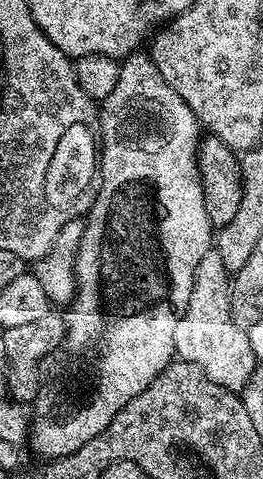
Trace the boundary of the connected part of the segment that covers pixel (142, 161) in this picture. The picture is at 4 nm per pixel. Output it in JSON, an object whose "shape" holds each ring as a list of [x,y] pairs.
{"shape":[[[135,52],[119,65],[116,88],[112,88],[112,92],[108,92],[108,96],[98,106],[97,133],[100,135],[100,181],[98,192],[94,195],[94,203],[84,215],[86,227],[74,261],[74,300],[69,303],[67,310],[70,311],[65,311],[64,314],[67,325],[64,339],[66,355],[62,358],[62,371],[59,372],[58,378],[52,379],[51,382],[49,379],[39,389],[38,397],[32,403],[32,413],[29,415],[28,445],[30,444],[40,457],[46,458],[45,460],[68,456],[76,452],[76,448],[84,448],[88,440],[100,436],[100,432],[104,432],[104,428],[112,424],[116,412],[120,412],[124,404],[140,396],[140,392],[144,392],[144,388],[148,388],[148,384],[152,384],[152,380],[156,380],[156,376],[160,376],[160,372],[164,372],[164,368],[168,368],[170,363],[175,361],[174,337],[178,317],[188,304],[188,296],[194,287],[196,268],[200,260],[204,260],[206,253],[212,249],[212,227],[208,220],[208,208],[204,208],[204,192],[198,175],[198,117],[192,112],[192,108],[188,108],[188,104],[184,104],[182,97],[166,83],[164,76],[160,76],[149,53]]]}

